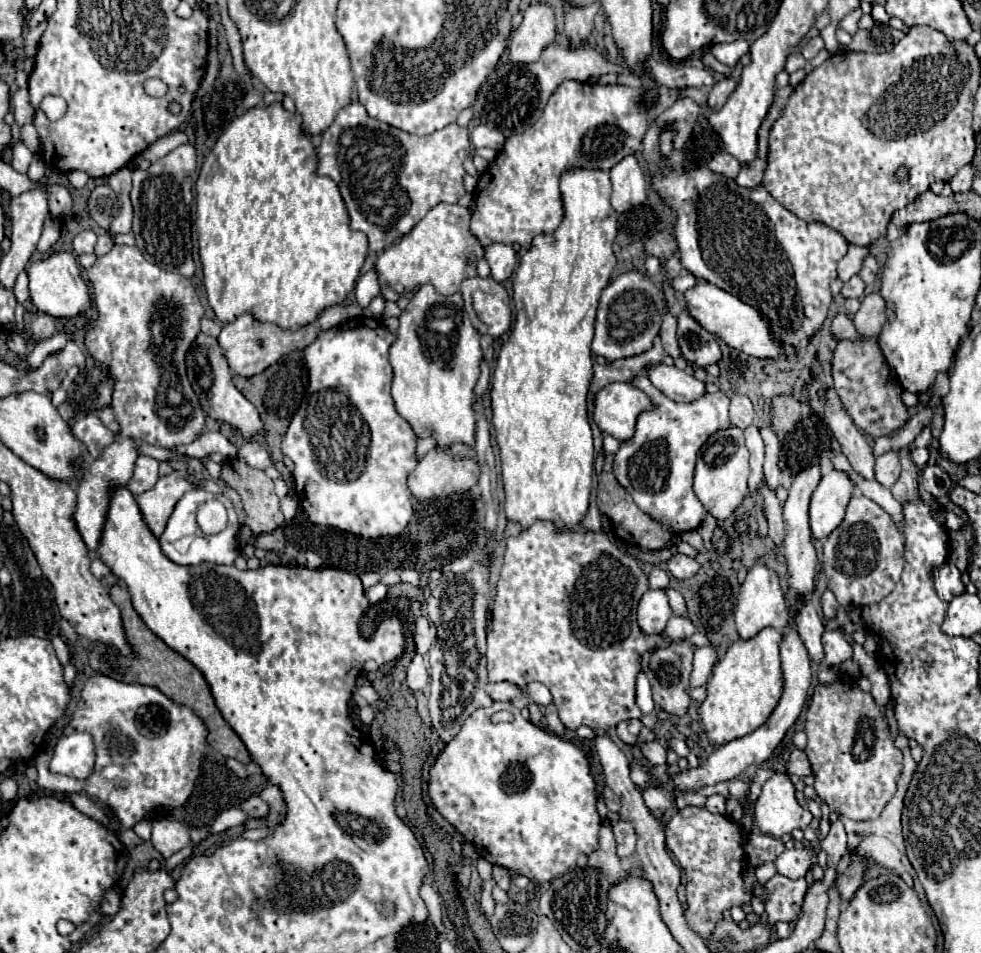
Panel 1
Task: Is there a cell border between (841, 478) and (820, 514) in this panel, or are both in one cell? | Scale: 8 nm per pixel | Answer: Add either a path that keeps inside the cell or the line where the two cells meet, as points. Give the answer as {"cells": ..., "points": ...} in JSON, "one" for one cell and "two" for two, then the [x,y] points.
{"cells":"one","points":[[833,496]]}

